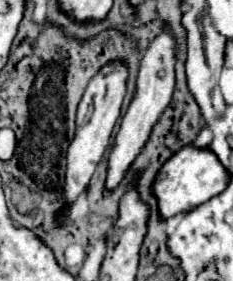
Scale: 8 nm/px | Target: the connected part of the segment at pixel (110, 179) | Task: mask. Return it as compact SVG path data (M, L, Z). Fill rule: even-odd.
M161 33L149 43L149 47L147 47L147 51L141 59L139 77L137 77L137 91L133 95L133 101L131 101L127 113L121 119L121 127L119 127L119 133L115 137L115 145L113 145L111 155L109 155L107 181L105 181L107 191L113 191L123 181L125 173L129 171L133 161L139 157L145 143L149 141L151 129L159 121L161 113L167 109L167 105L171 101L171 95L173 95L173 87L175 87L173 67L175 67L175 41L169 33Z

